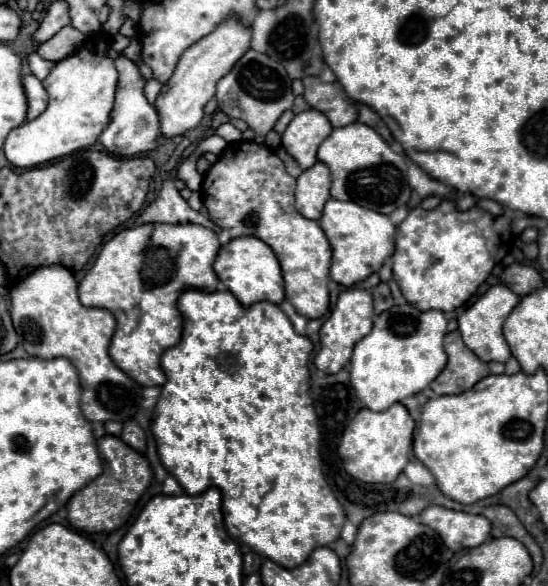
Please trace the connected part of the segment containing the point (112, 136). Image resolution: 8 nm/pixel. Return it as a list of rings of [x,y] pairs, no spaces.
[[[119,56],[115,64],[119,70],[119,92],[115,98],[115,108],[111,112],[111,124],[103,130],[99,142],[115,156],[135,156],[141,152],[157,150],[157,140],[161,138],[161,120],[155,110],[155,104],[151,104],[143,92],[147,80],[143,78],[135,62],[131,62],[129,58]]]

